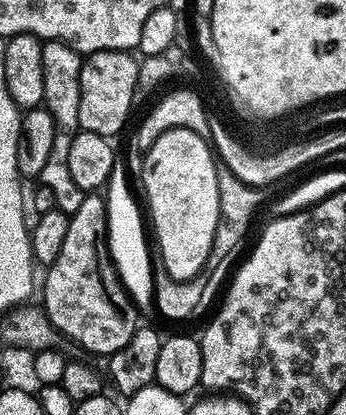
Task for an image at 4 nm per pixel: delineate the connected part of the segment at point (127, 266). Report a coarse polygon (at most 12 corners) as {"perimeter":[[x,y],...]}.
{"perimeter":[[122,157],[104,186],[108,252],[137,313],[154,316],[146,224]]}

